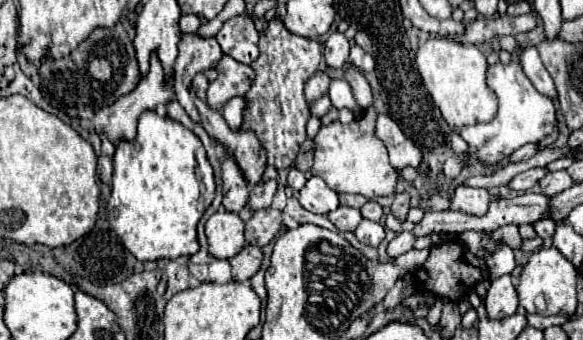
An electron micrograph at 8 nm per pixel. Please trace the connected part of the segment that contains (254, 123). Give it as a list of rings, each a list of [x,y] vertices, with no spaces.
[[[277,20],[269,22],[269,28],[259,38],[259,56],[257,56],[257,60],[251,62],[255,78],[253,78],[251,88],[245,94],[247,106],[245,106],[245,112],[243,112],[241,130],[251,130],[251,132],[257,134],[261,146],[267,152],[267,162],[273,164],[277,170],[289,168],[293,164],[293,160],[299,152],[299,146],[307,138],[305,124],[309,120],[309,104],[303,96],[303,88],[305,88],[305,82],[317,72],[321,56],[323,54],[321,54],[321,46],[319,46],[317,40],[301,38],[297,34],[289,34],[289,30],[285,30],[285,26],[281,26],[281,22],[277,22]]]

